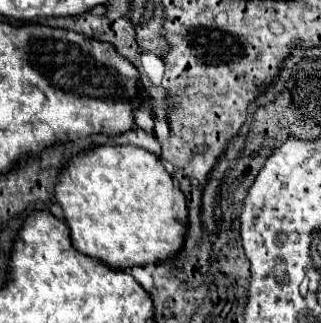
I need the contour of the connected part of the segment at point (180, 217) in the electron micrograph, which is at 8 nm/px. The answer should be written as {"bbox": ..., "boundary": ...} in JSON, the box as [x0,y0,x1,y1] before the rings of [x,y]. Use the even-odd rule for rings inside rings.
{"bbox":[55,145,189,271],"boundary":[[[103,145],[71,159],[59,175],[55,201],[63,207],[73,245],[79,249],[79,253],[89,255],[111,269],[125,271],[131,267],[157,265],[161,261],[175,259],[189,229],[189,207],[183,191],[165,171],[159,157],[135,145]]]}

